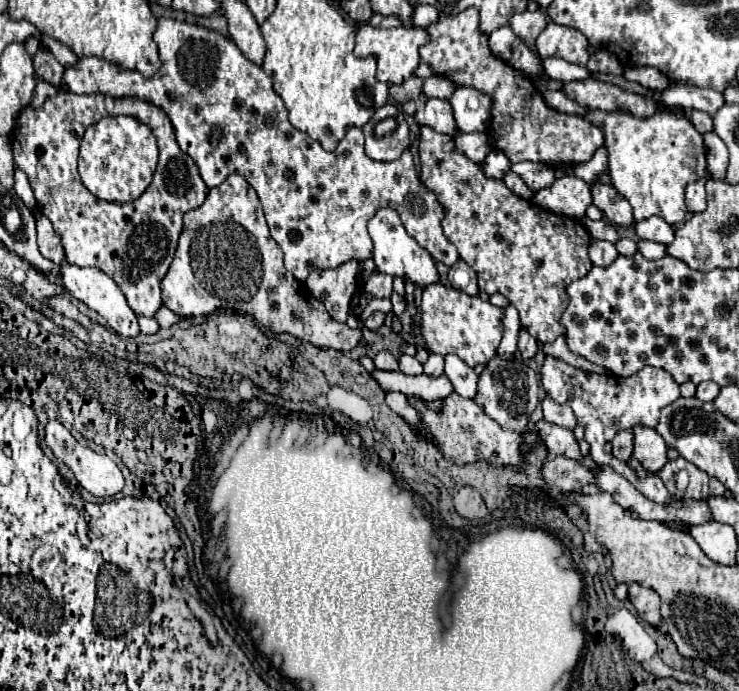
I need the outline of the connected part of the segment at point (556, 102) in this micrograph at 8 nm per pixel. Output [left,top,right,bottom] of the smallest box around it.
[544,91,590,115]

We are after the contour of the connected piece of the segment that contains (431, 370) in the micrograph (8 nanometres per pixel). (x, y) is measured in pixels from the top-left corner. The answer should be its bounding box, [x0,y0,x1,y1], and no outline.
[424,353,444,377]

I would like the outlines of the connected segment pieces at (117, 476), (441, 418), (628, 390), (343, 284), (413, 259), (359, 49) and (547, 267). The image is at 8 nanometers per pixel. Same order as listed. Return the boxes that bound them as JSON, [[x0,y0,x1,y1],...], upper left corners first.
[[44,421,124,497],[410,393,524,469],[542,357,680,503],[306,261,360,321],[368,209,440,289],[354,27,430,83],[418,127,592,345]]

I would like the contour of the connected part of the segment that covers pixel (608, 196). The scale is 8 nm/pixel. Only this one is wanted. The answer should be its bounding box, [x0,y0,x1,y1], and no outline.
[592,183,634,227]

